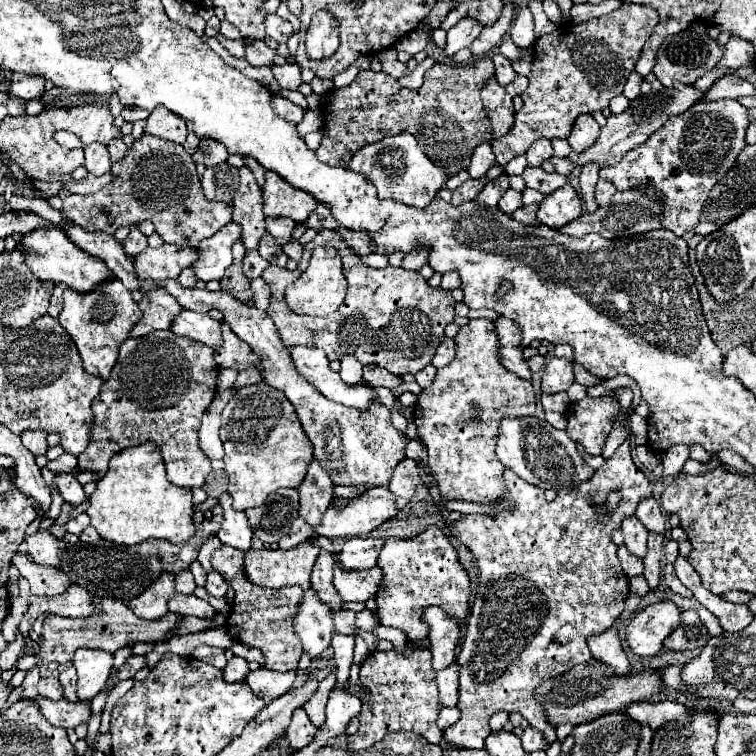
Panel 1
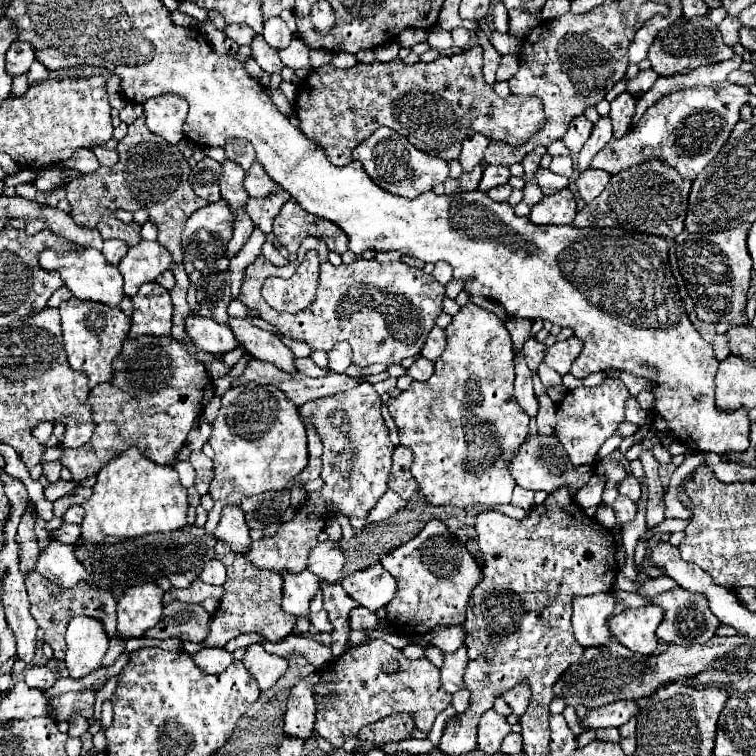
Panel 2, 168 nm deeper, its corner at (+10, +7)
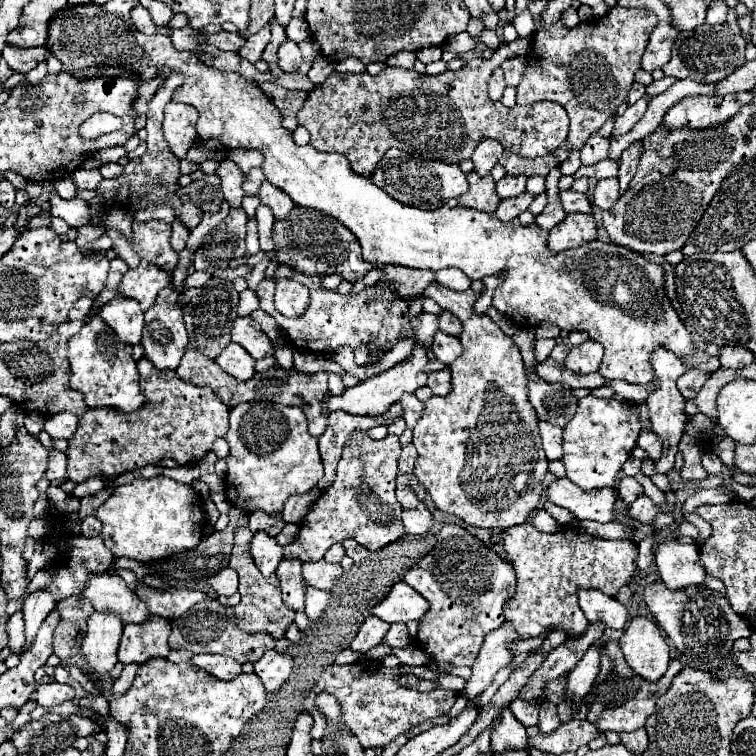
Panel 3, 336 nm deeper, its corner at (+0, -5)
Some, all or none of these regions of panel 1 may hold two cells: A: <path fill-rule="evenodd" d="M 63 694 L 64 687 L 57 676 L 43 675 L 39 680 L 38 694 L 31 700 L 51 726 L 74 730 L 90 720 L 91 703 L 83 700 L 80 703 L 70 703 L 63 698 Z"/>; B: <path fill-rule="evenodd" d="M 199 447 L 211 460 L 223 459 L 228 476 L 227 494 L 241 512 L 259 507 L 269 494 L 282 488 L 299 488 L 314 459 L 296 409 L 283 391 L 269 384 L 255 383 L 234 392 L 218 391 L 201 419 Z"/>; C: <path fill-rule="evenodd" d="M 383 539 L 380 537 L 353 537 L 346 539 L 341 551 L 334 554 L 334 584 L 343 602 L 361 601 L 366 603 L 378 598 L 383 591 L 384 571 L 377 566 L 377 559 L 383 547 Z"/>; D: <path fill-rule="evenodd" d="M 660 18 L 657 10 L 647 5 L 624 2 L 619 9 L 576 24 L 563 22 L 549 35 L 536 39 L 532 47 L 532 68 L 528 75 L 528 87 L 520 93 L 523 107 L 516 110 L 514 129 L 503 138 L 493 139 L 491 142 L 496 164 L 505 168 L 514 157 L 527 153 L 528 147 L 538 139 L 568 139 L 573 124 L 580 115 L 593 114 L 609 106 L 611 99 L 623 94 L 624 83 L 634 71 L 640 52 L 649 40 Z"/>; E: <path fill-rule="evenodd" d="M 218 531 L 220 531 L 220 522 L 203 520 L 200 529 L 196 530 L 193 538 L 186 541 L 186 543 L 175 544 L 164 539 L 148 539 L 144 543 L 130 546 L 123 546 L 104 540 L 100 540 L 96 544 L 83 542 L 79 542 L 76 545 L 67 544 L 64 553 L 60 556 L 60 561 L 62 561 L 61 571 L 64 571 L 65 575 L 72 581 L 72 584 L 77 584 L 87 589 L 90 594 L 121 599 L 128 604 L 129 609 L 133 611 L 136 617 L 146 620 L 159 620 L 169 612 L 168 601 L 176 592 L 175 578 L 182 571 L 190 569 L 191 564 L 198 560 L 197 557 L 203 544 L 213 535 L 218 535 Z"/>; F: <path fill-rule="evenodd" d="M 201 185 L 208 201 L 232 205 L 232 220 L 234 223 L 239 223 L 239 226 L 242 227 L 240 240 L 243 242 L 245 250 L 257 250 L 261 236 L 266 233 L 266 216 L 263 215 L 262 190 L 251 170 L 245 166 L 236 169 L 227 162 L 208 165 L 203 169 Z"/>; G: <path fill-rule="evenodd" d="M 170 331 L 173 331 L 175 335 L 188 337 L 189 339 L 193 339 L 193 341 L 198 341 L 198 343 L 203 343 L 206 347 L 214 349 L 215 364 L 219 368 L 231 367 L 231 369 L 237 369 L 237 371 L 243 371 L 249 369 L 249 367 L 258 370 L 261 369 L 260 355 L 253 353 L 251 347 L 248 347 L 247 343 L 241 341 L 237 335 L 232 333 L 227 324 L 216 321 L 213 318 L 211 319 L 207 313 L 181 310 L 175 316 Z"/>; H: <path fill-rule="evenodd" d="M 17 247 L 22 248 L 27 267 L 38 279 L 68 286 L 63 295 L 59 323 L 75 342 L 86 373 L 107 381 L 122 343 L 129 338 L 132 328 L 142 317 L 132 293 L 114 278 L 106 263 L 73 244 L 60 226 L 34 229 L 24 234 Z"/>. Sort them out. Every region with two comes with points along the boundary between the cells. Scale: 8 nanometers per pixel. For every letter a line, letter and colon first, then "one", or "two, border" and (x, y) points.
A: two, border (38, 694), (53, 700), (64, 698)
B: two, border (234, 392), (220, 415), (219, 437), (223, 445), (222, 458)
C: two, border (337, 562), (346, 571), (366, 569), (376, 565)
D: one
E: two, border (174, 578), (164, 571), (138, 595), (126, 602)
F: two, border (238, 169), (238, 186), (234, 190), (230, 203)
G: two, border (222, 323), (220, 327), (222, 344), (214, 350)
H: two, border (113, 278), (106, 280), (89, 292), (77, 293), (70, 287), (68, 288)

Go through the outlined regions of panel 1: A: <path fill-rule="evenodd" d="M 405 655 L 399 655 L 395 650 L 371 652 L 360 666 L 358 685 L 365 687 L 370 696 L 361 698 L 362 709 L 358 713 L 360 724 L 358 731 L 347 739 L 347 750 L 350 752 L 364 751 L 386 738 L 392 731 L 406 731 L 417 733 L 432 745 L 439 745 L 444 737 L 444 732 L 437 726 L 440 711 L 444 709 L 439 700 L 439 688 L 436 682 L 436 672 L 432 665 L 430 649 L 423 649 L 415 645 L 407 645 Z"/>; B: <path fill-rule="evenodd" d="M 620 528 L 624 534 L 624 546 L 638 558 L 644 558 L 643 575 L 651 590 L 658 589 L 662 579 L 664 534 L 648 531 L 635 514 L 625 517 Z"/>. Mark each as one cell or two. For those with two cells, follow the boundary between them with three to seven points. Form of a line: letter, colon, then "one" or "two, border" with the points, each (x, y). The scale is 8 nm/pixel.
A: one
B: two, border (648, 531), (647, 548), (644, 558)

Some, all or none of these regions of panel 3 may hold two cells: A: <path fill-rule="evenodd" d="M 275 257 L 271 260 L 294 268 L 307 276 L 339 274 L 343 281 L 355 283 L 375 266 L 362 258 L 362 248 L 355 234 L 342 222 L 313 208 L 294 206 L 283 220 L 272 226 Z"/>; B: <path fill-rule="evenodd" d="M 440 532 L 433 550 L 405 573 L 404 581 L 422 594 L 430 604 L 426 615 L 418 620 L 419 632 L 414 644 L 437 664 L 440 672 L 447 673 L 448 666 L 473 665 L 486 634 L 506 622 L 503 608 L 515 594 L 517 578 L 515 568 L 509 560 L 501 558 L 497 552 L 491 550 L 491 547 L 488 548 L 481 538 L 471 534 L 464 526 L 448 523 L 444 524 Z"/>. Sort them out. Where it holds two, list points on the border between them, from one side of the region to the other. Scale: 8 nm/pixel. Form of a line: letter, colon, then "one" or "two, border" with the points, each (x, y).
A: one
B: one

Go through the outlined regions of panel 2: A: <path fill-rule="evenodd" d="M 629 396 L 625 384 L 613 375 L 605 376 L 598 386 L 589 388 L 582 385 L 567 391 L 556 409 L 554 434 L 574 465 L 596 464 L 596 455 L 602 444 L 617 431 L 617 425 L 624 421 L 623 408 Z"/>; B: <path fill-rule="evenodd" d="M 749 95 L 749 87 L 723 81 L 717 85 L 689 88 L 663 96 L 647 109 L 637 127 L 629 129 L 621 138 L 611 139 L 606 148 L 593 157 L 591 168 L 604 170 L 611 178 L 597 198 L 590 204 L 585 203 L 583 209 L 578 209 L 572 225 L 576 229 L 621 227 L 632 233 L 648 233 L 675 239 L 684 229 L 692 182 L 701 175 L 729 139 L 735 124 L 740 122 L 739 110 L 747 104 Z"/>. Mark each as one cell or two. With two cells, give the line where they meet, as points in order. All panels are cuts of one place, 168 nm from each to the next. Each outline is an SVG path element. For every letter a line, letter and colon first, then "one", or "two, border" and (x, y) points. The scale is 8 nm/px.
A: one
B: two, border (611, 175), (651, 158), (657, 158), (691, 183)

